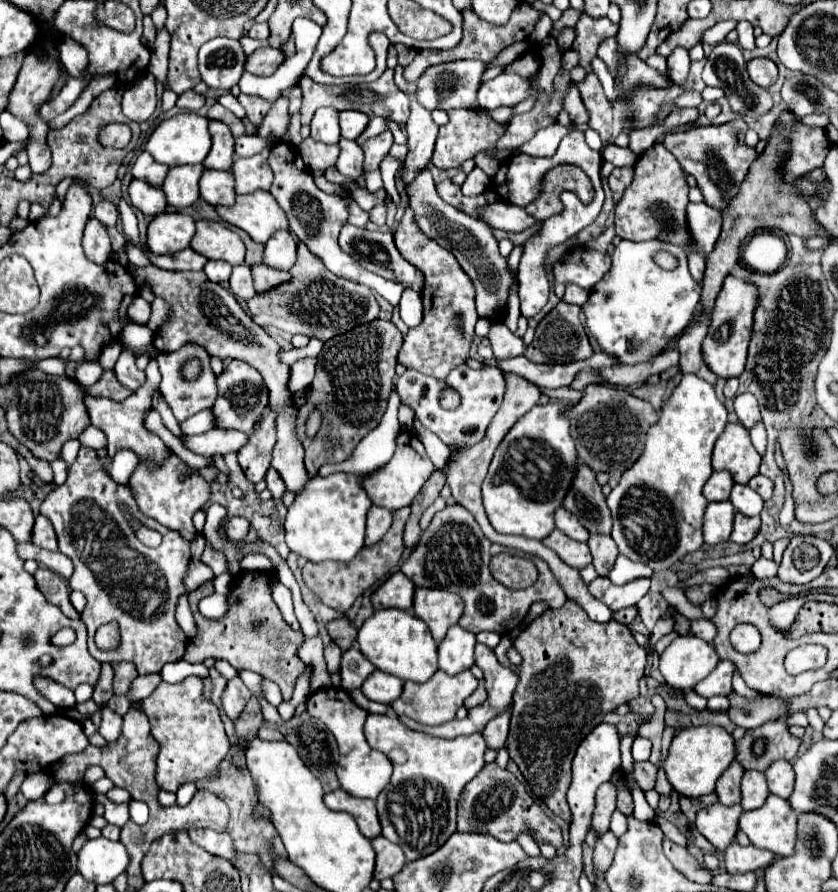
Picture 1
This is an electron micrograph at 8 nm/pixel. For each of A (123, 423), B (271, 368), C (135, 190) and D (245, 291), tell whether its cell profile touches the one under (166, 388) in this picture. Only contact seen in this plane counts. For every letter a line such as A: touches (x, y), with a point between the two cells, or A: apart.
A: touches (159, 372)
B: touches (187, 342)
C: apart
D: apart

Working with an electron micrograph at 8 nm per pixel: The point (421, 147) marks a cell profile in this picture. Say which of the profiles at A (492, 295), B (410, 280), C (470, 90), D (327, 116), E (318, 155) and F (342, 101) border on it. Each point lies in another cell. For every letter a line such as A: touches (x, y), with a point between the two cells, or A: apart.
A: touches (417, 173)
B: apart
C: touches (420, 103)
D: apart
E: apart
F: touches (409, 110)

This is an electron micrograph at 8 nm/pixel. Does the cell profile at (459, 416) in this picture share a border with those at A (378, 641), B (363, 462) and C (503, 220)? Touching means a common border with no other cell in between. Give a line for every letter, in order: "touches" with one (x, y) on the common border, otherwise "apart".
A: apart
B: touches (397, 396)
C: apart

